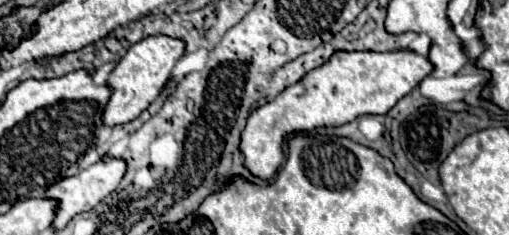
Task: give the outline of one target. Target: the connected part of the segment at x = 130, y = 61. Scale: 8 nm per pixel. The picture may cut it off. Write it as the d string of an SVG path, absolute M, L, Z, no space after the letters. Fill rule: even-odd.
M151 36L151 38L145 38L133 44L107 78L111 96L101 114L103 124L117 126L117 124L127 124L135 120L161 94L161 90L165 88L165 82L169 80L173 66L183 56L183 52L185 52L183 42L175 38L167 38L167 36Z

